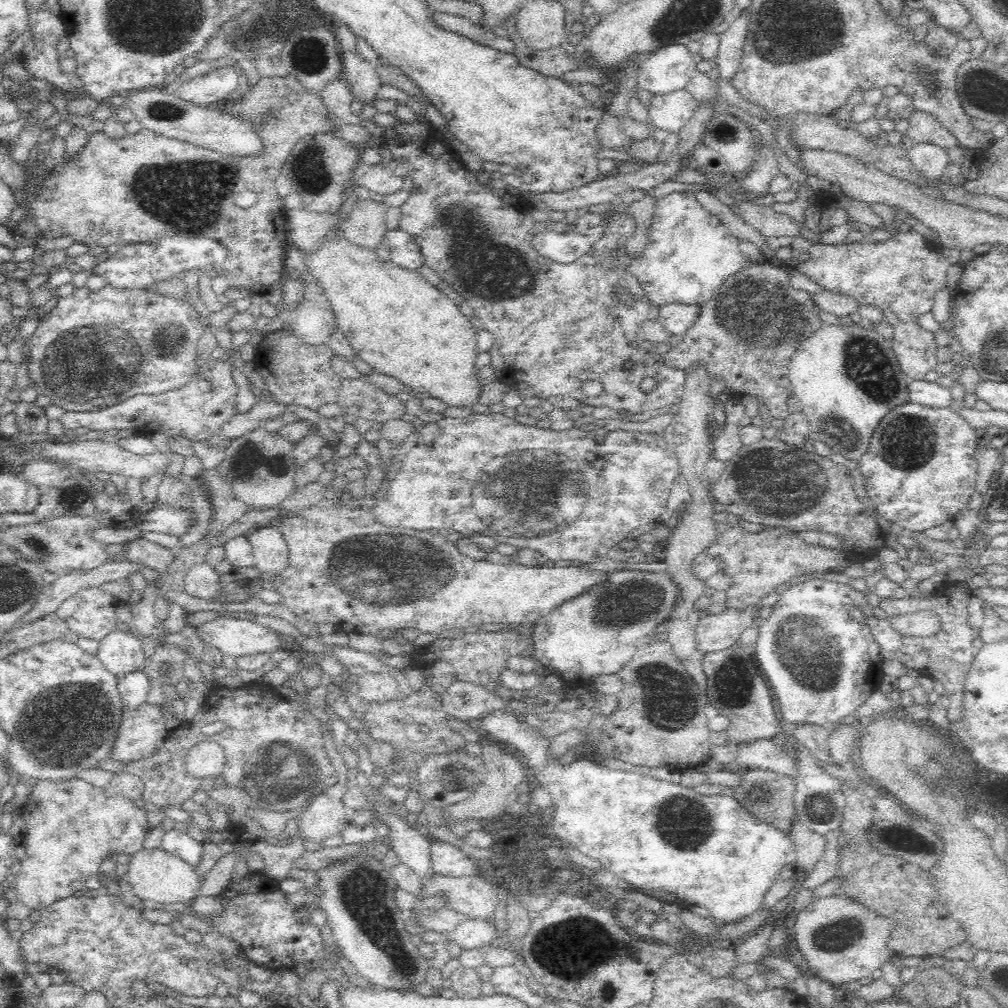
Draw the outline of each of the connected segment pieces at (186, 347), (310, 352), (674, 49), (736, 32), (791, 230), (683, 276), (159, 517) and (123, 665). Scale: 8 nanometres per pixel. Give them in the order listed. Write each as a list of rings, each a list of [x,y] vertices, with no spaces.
[[[106,285],[94,292],[78,288],[72,296],[57,298],[56,304],[38,317],[38,326],[29,338],[30,380],[39,394],[49,396],[64,410],[91,411],[100,404],[116,404],[135,394],[160,394],[180,388],[192,380],[199,367],[198,340],[206,328],[192,304],[190,290],[182,296],[164,296],[156,289],[116,289]]]
[[[284,327],[264,335],[255,348],[255,359],[251,367],[265,376],[268,382],[265,392],[269,398],[280,404],[290,404],[310,411],[336,400],[339,376],[330,366],[332,357],[333,352],[327,344],[310,346]]]
[[[670,44],[644,57],[636,72],[636,88],[653,95],[684,89],[696,73],[692,54],[683,44]]]
[[[744,12],[730,21],[730,26],[720,35],[716,61],[719,79],[724,82],[734,82],[734,76],[740,68],[746,44],[747,14]]]
[[[750,202],[739,203],[736,211],[748,225],[768,236],[799,236],[802,224],[785,215],[780,215],[771,207],[759,206]]]
[[[672,192],[665,198],[656,199],[654,214],[647,230],[648,242],[637,255],[626,251],[625,245],[606,247],[601,250],[601,257],[597,264],[603,270],[621,270],[640,282],[645,297],[652,305],[658,307],[668,303],[702,305],[714,300],[716,294],[725,286],[725,283],[744,271],[748,260],[740,253],[738,245],[741,240],[722,225],[719,218],[708,212],[695,198],[687,197],[684,192]]]
[[[164,506],[164,508],[156,508],[156,510],[150,510],[146,514],[138,518],[137,526],[142,529],[142,532],[163,532],[171,535],[175,535],[181,538],[186,532],[185,524],[191,514],[185,514],[185,512],[178,512]]]
[[[110,630],[98,648],[97,656],[104,667],[120,677],[127,672],[145,668],[146,658],[142,648],[141,638],[129,631]]]

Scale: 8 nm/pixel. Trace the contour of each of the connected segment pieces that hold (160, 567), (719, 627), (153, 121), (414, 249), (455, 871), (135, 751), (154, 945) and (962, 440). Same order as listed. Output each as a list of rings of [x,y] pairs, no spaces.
[[[138,538],[125,544],[125,550],[121,557],[131,563],[140,564],[143,568],[156,570],[156,574],[164,574],[164,570],[175,559],[175,551],[160,544]]]
[[[758,604],[745,607],[728,607],[720,614],[708,614],[700,619],[697,626],[697,648],[699,654],[724,650],[736,644],[743,632],[749,629],[760,615]]]
[[[146,87],[126,92],[124,100],[117,107],[127,109],[134,116],[140,128],[147,132],[156,132],[163,136],[176,137],[181,141],[193,142],[207,146],[219,152],[236,152],[237,154],[260,154],[260,138],[247,122],[219,114],[214,106],[202,106],[188,102],[177,92],[164,91],[164,87]]]
[[[399,228],[388,231],[382,243],[390,252],[390,260],[402,267],[417,270],[424,263],[419,246],[407,232]]]
[[[435,839],[429,850],[431,870],[441,875],[476,876],[474,859],[468,857],[460,847],[448,840]]]
[[[148,702],[135,709],[123,707],[112,760],[130,764],[154,754],[169,733],[165,721],[163,709]]]
[[[101,892],[94,897],[74,898],[70,895],[55,900],[40,910],[40,918],[23,934],[20,941],[28,963],[36,962],[48,970],[61,974],[64,979],[84,988],[85,992],[90,989],[104,991],[110,1001],[110,1007],[119,1007],[133,998],[134,994],[128,992],[130,978],[154,980],[183,995],[212,996],[218,984],[224,980],[224,972],[228,972],[232,967],[232,958],[247,960],[246,952],[240,948],[232,956],[232,948],[212,948],[208,940],[186,940],[180,927],[152,923],[142,917],[140,910],[126,905],[118,894],[108,892]]]
[[[910,400],[894,403],[880,417],[871,435],[868,448],[856,460],[855,467],[864,478],[866,494],[873,504],[871,508],[886,520],[899,524],[906,533],[923,532],[947,520],[953,520],[953,516],[968,505],[977,484],[973,448],[979,433],[954,411],[954,405],[952,409]]]

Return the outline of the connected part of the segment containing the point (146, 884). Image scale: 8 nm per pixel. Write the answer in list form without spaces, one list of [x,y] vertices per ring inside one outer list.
[[[142,848],[131,856],[128,864],[124,878],[130,884],[134,894],[143,902],[158,900],[162,906],[172,906],[178,902],[191,904],[192,900],[199,896],[202,881],[195,866],[162,848]]]

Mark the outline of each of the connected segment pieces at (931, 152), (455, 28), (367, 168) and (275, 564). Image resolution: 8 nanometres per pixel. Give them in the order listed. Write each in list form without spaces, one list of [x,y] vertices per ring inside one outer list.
[[[913,142],[907,150],[912,165],[927,178],[942,178],[945,167],[950,163],[947,151],[930,142]]]
[[[433,12],[429,14],[429,18],[438,28],[446,32],[454,32],[460,36],[472,39],[475,43],[511,54],[513,44],[510,39],[500,37],[491,31],[482,30],[478,24],[463,16]]]
[[[359,163],[354,172],[354,184],[365,186],[376,194],[388,196],[387,194],[402,189],[403,178],[397,176],[396,172],[390,169],[386,163],[378,165]]]
[[[273,524],[250,529],[245,537],[251,546],[254,567],[268,576],[287,563],[287,546],[283,536]]]

